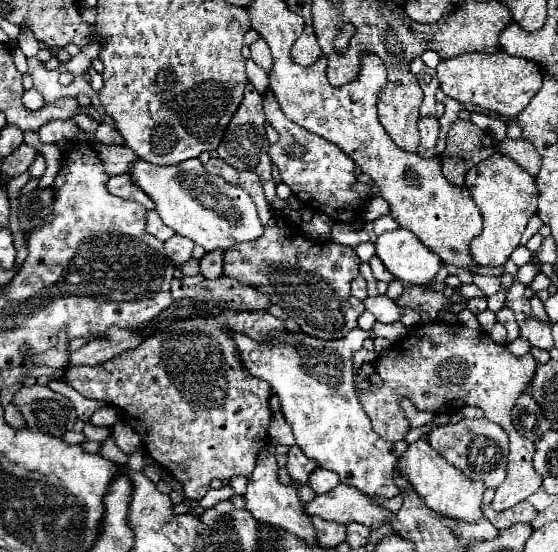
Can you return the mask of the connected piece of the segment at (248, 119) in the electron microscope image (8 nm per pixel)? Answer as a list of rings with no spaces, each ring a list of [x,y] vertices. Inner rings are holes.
[[[248,82],[246,90],[244,90],[244,100],[240,102],[238,110],[234,112],[234,118],[230,120],[226,134],[216,152],[224,162],[228,162],[230,166],[234,166],[238,170],[254,170],[260,176],[268,202],[276,202],[276,184],[270,176],[272,160],[270,160],[268,150],[270,150],[270,142],[266,138],[266,118],[264,118],[264,110],[262,110],[262,94],[258,94],[256,88]]]

